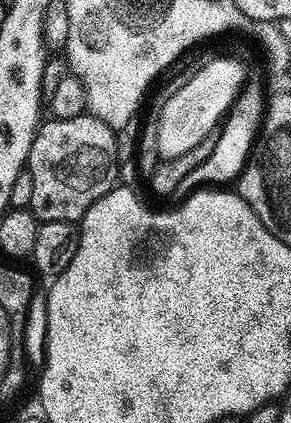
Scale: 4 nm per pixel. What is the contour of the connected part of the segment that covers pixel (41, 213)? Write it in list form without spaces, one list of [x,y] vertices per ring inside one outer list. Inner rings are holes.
[[[92,115],[46,120],[31,143],[27,168],[31,171],[29,209],[38,222],[80,222],[91,203],[118,184],[115,130]]]

